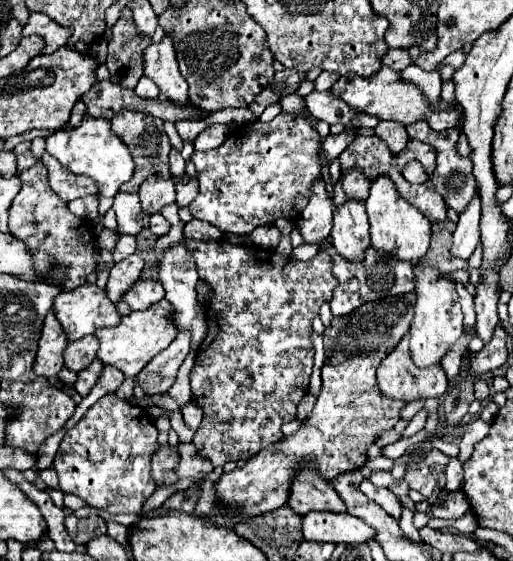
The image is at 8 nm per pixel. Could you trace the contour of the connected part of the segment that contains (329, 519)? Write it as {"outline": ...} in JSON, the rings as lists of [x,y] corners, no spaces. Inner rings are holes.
{"outline":[[[308,513],[302,517],[304,539],[328,543],[364,543],[376,537],[376,531],[350,513]]]}

